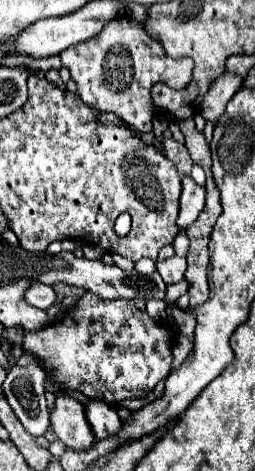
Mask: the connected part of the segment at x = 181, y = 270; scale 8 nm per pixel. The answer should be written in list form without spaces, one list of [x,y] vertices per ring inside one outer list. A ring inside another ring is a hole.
[[[173,255],[173,257],[157,263],[157,269],[159,269],[159,275],[163,277],[163,281],[167,285],[179,283],[179,281],[183,281],[183,275],[185,275],[185,269],[187,269],[187,261],[185,261],[185,257]]]

